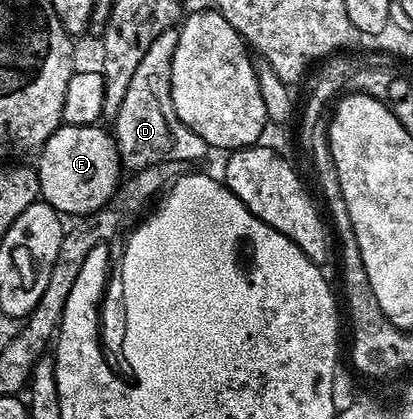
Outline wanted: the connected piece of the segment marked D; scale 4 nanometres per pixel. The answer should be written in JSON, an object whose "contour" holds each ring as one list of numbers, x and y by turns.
{"contour":[[174,27,159,34,139,61,135,75,131,77,131,86,127,86,123,106,119,106,115,117,117,149,121,152,121,163,126,169,136,170,163,162,179,162,182,166,189,166,192,160,201,160,205,155,210,155,209,144,182,122,179,114,175,114,175,102,171,102,171,62,176,45,177,31]]}

